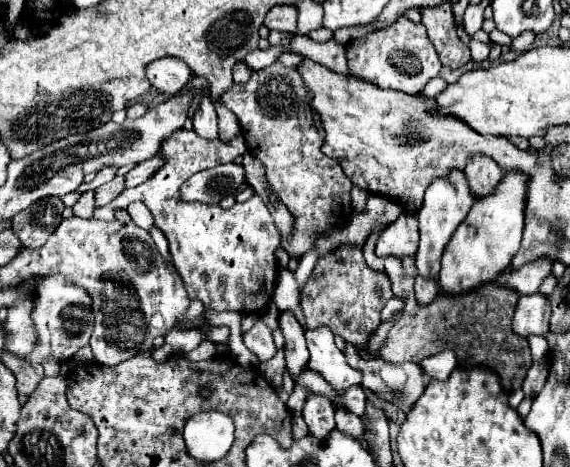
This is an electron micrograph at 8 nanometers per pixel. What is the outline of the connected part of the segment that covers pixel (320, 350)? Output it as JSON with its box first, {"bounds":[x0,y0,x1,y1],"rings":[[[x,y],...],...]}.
{"bounds":[306,327,362,395],"rings":[[[328,327],[308,329],[306,341],[310,349],[310,361],[308,369],[320,373],[324,381],[330,383],[336,395],[342,395],[352,385],[358,385],[362,381],[362,373],[352,369],[340,349],[334,343],[334,335]]]}

